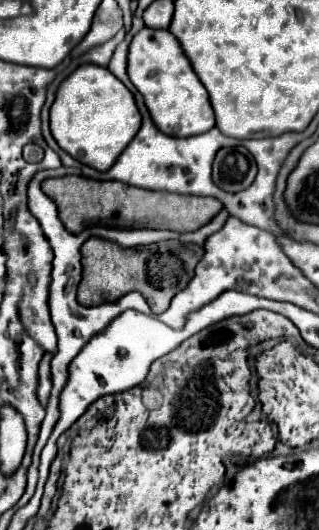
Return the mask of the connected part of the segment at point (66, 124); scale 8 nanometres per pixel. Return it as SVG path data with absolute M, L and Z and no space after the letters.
M81 64L59 84L49 116L55 142L69 156L99 172L109 170L115 164L115 158L141 126L141 114L133 94L107 68L95 64Z

